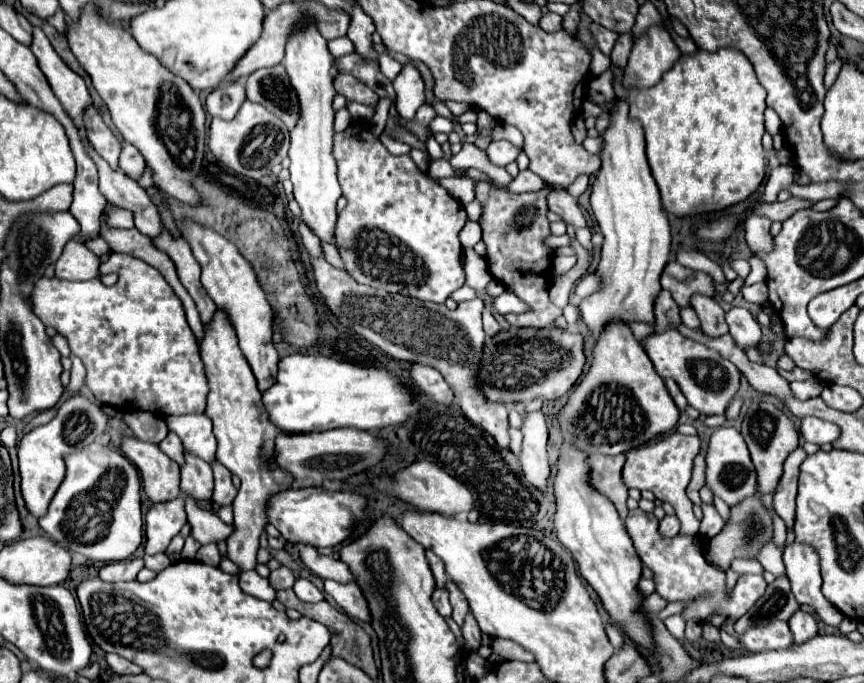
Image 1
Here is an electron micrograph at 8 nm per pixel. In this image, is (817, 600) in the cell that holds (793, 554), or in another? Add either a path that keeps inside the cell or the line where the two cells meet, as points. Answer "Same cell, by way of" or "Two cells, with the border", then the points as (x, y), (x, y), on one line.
Same cell, by way of (814, 576)

